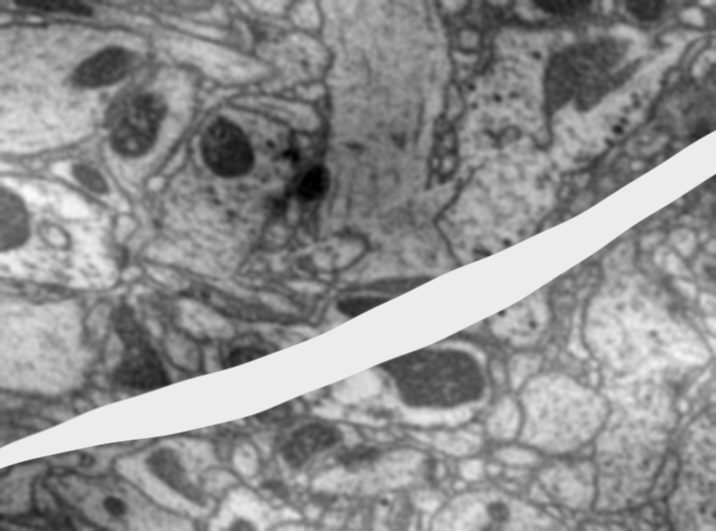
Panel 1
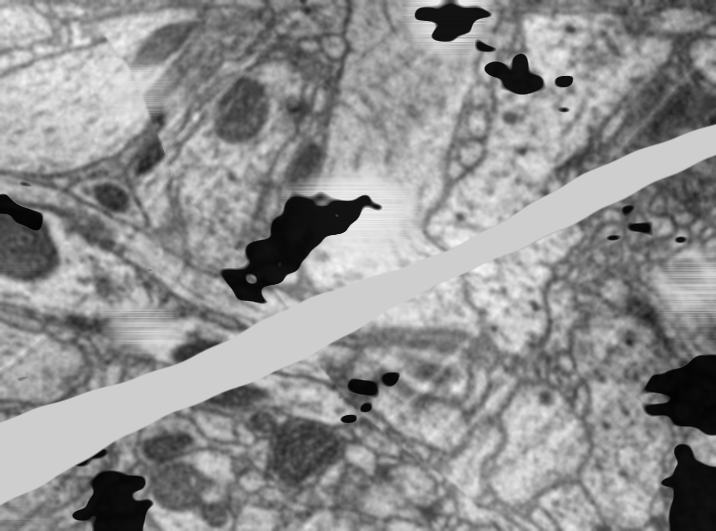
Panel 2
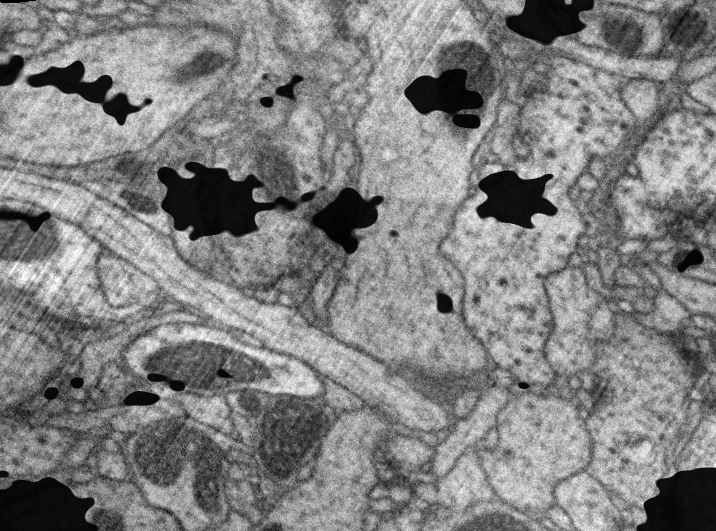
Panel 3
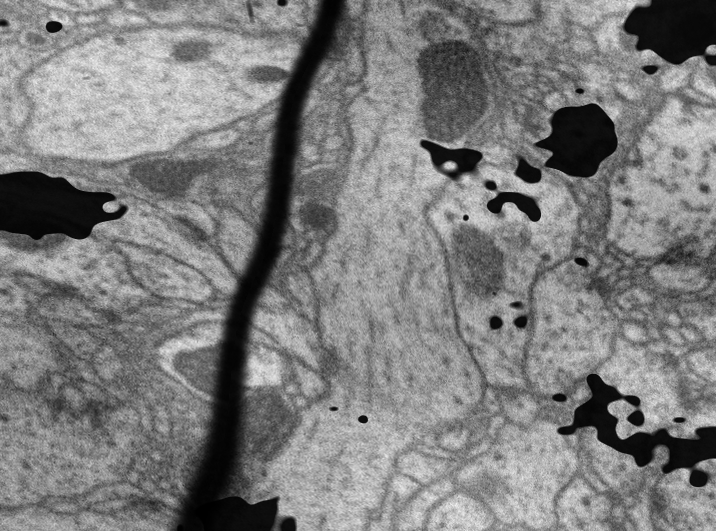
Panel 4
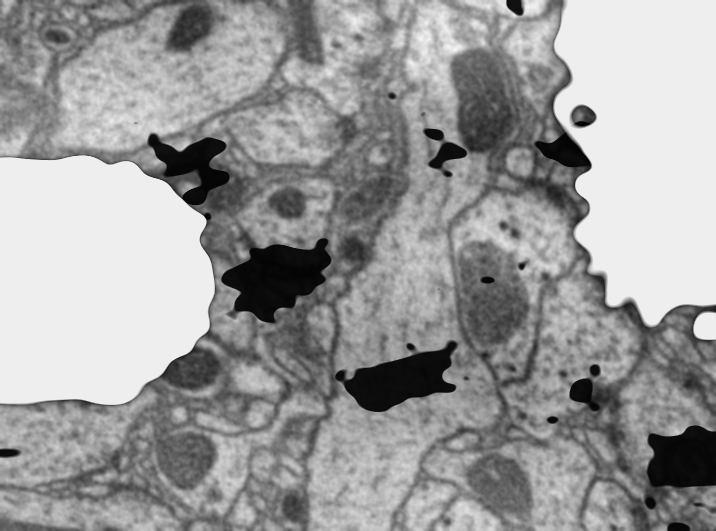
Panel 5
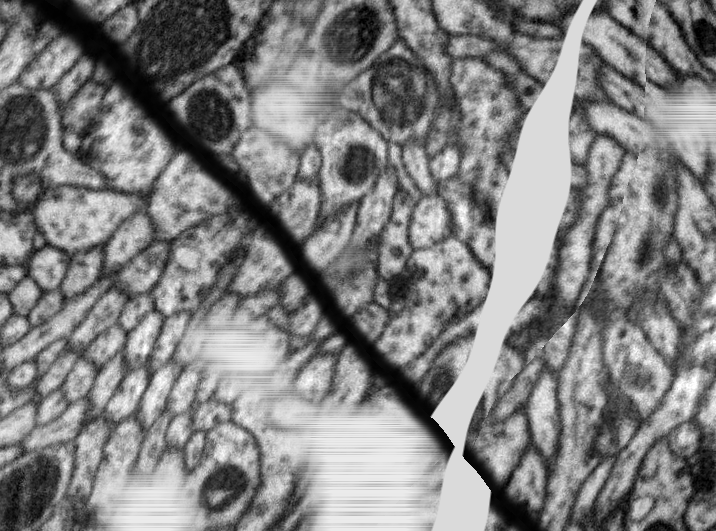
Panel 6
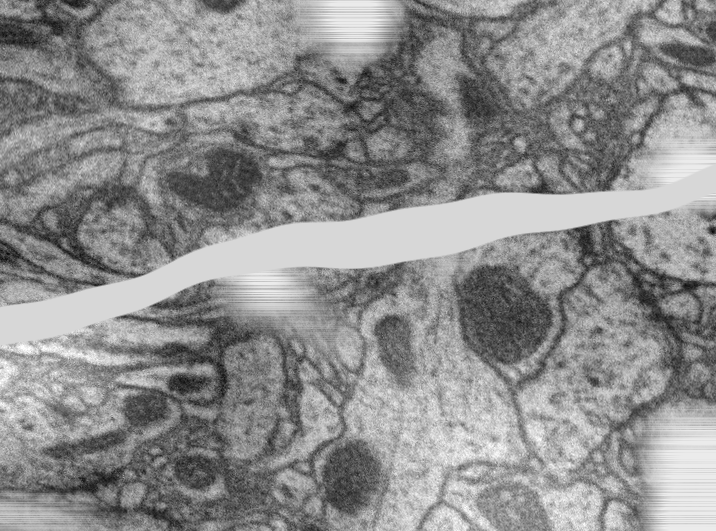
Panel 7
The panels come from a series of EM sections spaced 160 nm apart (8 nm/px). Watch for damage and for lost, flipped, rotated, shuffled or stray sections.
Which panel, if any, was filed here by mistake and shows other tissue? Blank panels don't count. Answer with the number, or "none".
6

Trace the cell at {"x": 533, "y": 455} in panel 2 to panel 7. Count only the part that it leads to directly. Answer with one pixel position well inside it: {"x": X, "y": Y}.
{"x": 554, "y": 528}

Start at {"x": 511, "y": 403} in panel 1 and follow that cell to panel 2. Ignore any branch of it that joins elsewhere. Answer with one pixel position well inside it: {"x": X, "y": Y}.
{"x": 462, "y": 480}

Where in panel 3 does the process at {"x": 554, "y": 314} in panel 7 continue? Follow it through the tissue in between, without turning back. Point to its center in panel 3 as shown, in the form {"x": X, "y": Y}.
{"x": 509, "y": 236}

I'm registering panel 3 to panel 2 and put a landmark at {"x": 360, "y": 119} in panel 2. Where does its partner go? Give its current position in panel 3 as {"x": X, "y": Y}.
{"x": 376, "y": 157}

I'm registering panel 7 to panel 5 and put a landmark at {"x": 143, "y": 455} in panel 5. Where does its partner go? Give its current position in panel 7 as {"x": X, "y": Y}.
{"x": 143, "y": 465}

